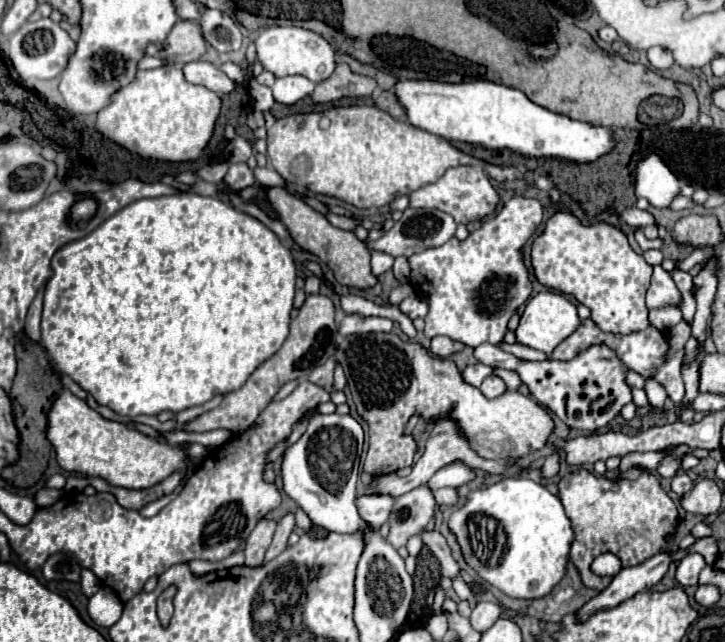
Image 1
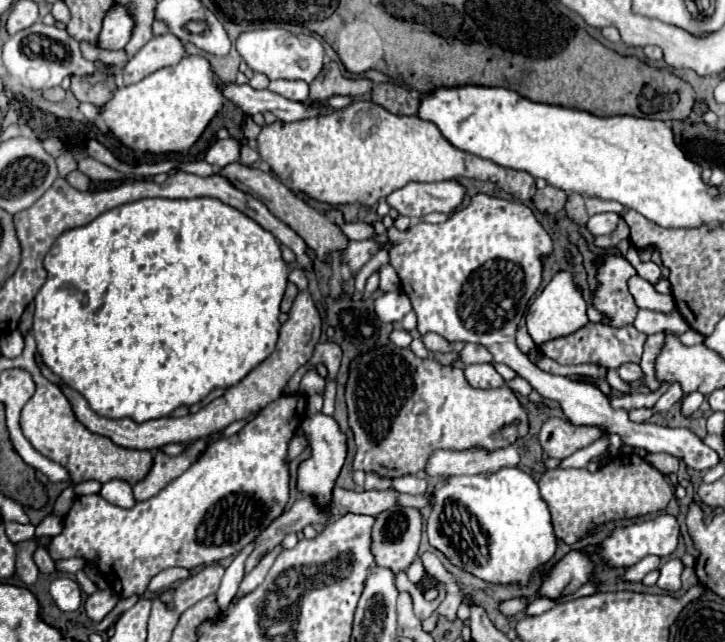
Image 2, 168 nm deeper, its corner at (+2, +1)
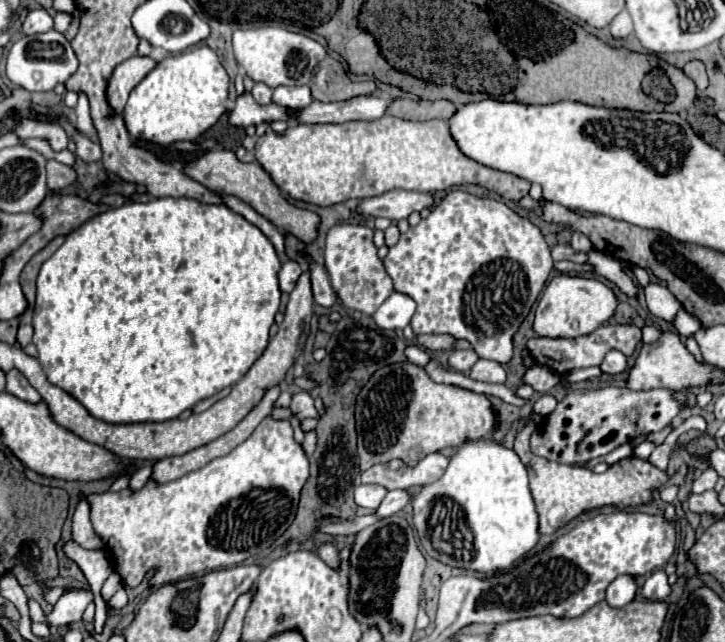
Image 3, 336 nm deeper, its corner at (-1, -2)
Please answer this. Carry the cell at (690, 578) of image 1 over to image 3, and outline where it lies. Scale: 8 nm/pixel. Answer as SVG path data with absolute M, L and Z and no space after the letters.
M655 570L641 586L641 596L647 600L665 600L669 592L671 588L667 584L667 574L663 570Z

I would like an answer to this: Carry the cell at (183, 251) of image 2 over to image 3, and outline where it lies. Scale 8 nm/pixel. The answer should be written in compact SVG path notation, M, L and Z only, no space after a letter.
M157 198L157 200L151 200L151 202L129 202L129 204L123 204L119 208L109 208L101 214L97 214L95 218L87 220L83 226L79 226L77 230L73 230L67 240L63 242L63 246L49 258L43 262L41 270L39 270L39 276L37 276L37 300L35 300L35 312L33 312L33 320L31 320L31 326L33 326L33 344L37 346L37 358L39 358L39 364L43 366L43 372L47 376L47 380L53 384L53 386L59 386L61 390L65 390L67 394L71 394L77 402L81 402L87 412L91 416L95 416L97 420L103 420L103 422L109 422L109 424L131 424L131 422L165 422L165 420L173 420L177 418L183 410L189 410L193 408L199 400L203 398L209 398L217 392L221 392L225 386L233 386L235 382L239 382L245 372L253 366L253 362L263 354L263 350L267 348L267 342L269 342L269 328L273 324L273 318L279 310L279 298L281 298L281 290L279 290L279 280L277 280L277 272L281 270L281 262L275 254L275 248L273 244L267 240L267 236L257 228L253 226L251 222L247 222L241 214L229 210L225 204L217 204L217 206L209 206L209 204L201 204L201 202L195 202L195 200L189 200L189 198Z

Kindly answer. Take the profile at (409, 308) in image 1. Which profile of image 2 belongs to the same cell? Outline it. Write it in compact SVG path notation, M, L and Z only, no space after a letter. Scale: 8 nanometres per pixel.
M402 291L384 293L382 297L378 297L378 301L374 303L374 307L376 307L376 315L378 315L384 323L402 321L404 315L406 315L408 311L412 311L412 303L410 303L410 299L408 299Z

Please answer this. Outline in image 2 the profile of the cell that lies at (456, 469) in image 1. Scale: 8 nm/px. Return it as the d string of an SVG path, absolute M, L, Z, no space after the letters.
M404 475L398 479L392 479L392 487L400 493L410 493L410 495L418 495L418 493L426 493L428 489L428 481L416 475Z

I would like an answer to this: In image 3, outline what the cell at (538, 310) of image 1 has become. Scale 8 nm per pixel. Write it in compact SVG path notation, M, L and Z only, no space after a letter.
M557 274L543 290L543 296L537 304L533 328L537 336L575 338L575 336L589 334L597 326L607 322L615 314L615 308L617 308L617 296L607 284L595 278Z

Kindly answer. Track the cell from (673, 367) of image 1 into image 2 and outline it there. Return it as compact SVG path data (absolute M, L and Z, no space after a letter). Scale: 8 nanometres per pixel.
M634 363L622 365L622 367L618 369L618 375L620 375L624 381L638 381L638 379L644 379L642 367L640 367L640 365L634 365Z

